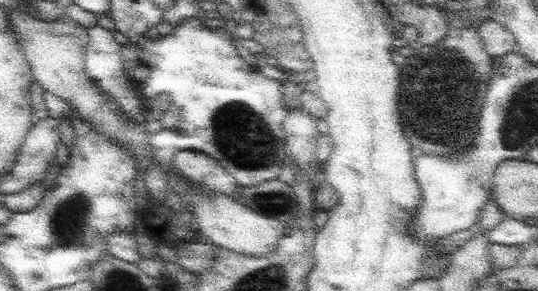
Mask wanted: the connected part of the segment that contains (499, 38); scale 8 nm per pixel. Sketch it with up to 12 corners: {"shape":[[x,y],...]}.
{"shape":[[485,20],[479,30],[491,58],[517,50],[513,32]]}

